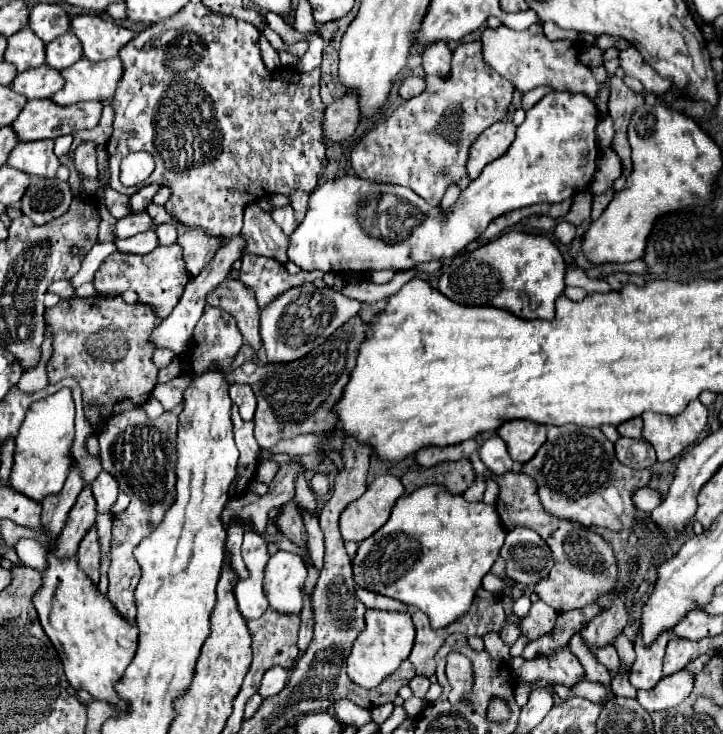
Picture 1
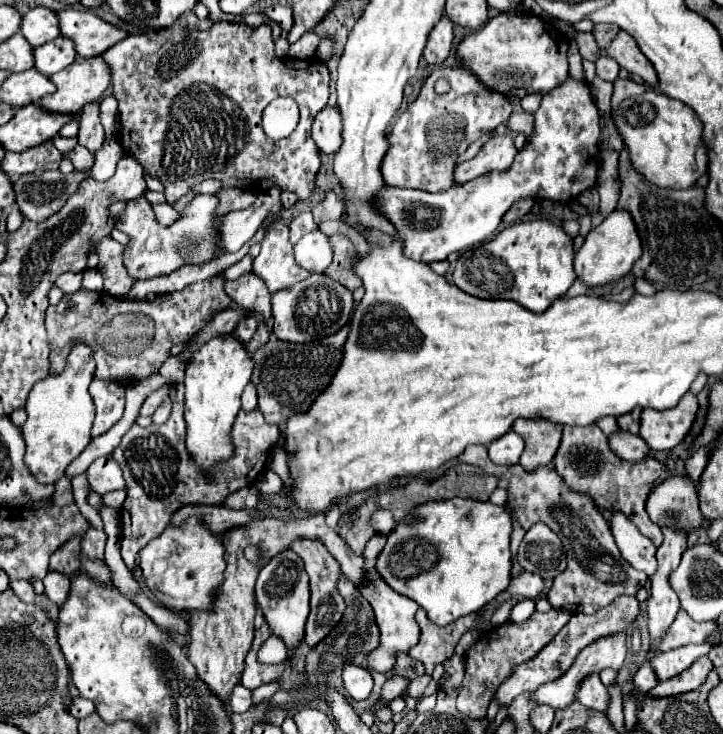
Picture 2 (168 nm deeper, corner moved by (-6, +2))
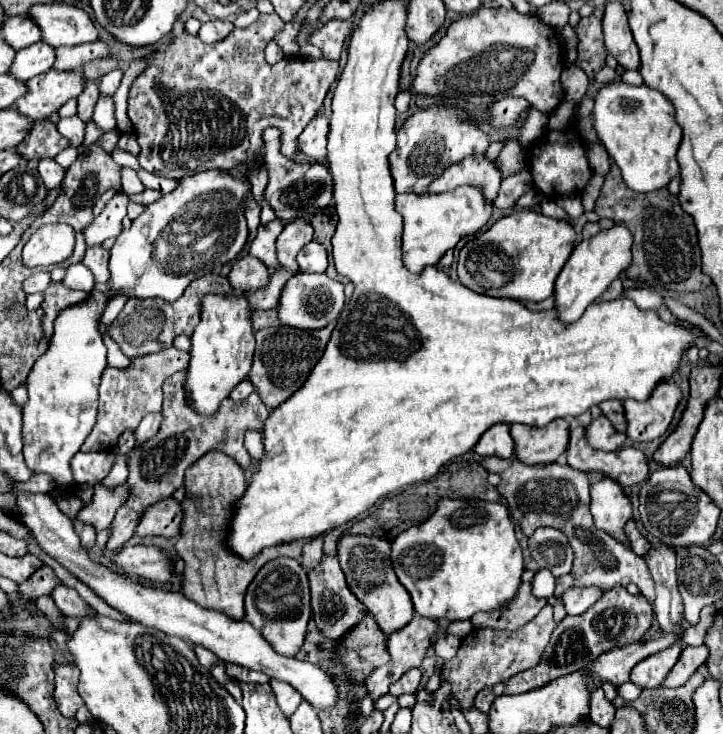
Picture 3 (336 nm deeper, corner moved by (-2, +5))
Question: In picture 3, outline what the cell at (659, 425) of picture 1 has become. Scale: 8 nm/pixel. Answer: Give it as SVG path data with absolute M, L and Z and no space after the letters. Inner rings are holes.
M660 381L652 395L638 403L634 399L624 399L626 413L626 435L634 441L654 441L662 437L672 423L678 401L682 399L680 389L672 381Z

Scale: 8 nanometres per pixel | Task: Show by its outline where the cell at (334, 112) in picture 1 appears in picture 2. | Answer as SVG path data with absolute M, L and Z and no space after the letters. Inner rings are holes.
M326 106L312 124L312 138L326 154L336 152L342 146L342 114L336 106Z

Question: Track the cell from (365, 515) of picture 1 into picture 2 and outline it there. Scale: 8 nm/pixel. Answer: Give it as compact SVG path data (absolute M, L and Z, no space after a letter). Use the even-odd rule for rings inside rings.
M376 510L370 518L370 526L374 528L376 534L380 536L388 536L392 532L392 528L396 526L396 520L392 516L390 510Z

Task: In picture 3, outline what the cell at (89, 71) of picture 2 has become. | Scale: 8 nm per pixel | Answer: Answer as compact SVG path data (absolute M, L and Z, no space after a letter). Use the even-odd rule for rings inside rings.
M46 71L26 81L28 93L22 95L14 105L24 117L32 121L48 119L68 99L78 97L84 87L84 75L74 71Z

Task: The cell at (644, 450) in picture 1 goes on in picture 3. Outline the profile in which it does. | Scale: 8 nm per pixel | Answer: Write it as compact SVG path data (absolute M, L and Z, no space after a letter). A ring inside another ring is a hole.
M600 415L596 419L592 419L592 423L586 427L586 441L590 443L590 447L594 449L602 449L602 451L616 451L624 445L626 435L618 433L612 423Z

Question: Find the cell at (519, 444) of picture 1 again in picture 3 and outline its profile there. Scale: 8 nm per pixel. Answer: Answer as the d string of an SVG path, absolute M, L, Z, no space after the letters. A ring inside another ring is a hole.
M554 419L544 427L526 427L514 423L510 427L514 453L526 465L554 463L568 447L570 425L566 419Z

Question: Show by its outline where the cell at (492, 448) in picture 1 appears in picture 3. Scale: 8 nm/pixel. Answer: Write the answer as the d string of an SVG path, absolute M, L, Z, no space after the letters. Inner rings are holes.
M494 425L482 435L482 439L474 447L480 455L496 455L502 459L508 459L514 455L514 441L510 439L510 427L508 425Z

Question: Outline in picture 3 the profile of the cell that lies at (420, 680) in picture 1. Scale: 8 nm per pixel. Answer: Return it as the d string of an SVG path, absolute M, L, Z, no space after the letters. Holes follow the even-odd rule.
M416 667L408 669L396 683L390 685L390 693L394 697L400 697L402 693L416 693L420 687L420 677L422 677L420 669L416 669Z

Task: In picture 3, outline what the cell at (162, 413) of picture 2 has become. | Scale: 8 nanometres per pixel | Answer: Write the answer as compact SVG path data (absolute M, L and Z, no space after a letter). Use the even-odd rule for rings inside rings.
M146 415L146 419L142 419L142 423L138 425L138 429L134 431L136 443L142 445L150 437L154 437L158 433L158 429L160 429L160 421L162 421L162 415Z

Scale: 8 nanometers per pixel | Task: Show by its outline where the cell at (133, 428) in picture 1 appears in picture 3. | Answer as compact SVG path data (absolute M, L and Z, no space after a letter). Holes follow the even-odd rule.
M174 373L168 377L162 385L164 389L164 411L162 411L162 427L158 435L144 445L136 447L130 451L128 459L128 485L132 487L132 493L128 501L118 509L112 525L110 525L110 537L106 543L106 549L118 551L134 533L134 527L138 525L140 513L150 507L152 503L158 503L166 497L170 497L176 489L182 487L184 483L184 471L190 467L196 459L200 459L206 451L220 449L226 455L234 457L244 469L252 465L252 459L244 447L244 433L246 429L256 429L262 431L262 423L266 421L266 415L270 415L270 409L262 403L262 399L252 393L246 403L236 403L232 399L224 399L220 403L218 413L206 417L198 415L198 411L192 407L192 403L186 397L186 373ZM230 435L230 439L226 439Z

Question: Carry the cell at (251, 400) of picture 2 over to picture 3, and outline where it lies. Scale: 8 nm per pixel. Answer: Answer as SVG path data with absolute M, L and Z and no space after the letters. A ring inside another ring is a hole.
M246 377L246 379L242 379L242 383L238 383L232 391L230 391L230 399L234 399L234 401L242 401L242 399L246 399L250 393L254 391L254 387L252 387L252 383L250 383L250 379Z

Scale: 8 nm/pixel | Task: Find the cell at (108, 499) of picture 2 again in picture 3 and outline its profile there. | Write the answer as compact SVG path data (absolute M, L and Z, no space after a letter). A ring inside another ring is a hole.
M116 455L116 461L114 461L110 473L106 475L106 479L102 483L108 485L108 487L114 487L114 485L126 483L126 479L128 479L128 457L126 455Z

